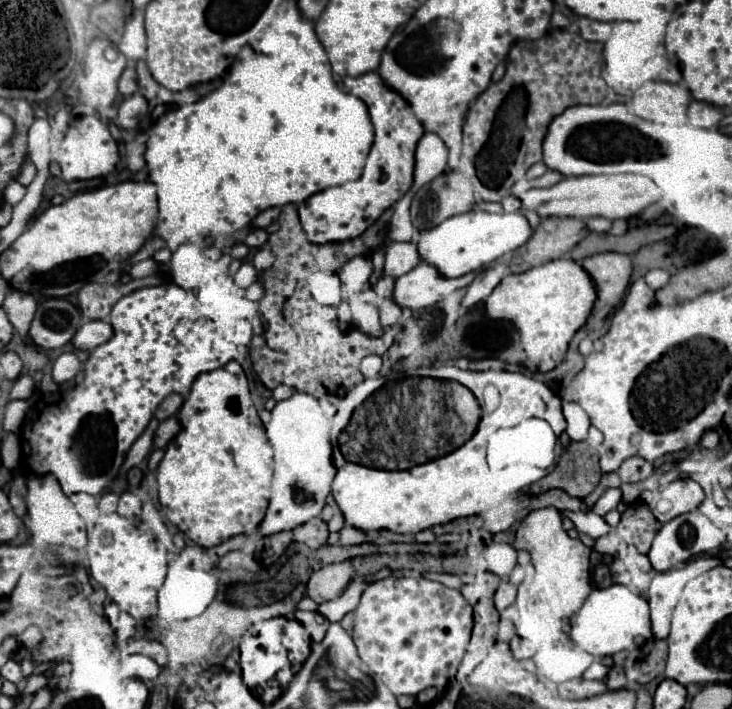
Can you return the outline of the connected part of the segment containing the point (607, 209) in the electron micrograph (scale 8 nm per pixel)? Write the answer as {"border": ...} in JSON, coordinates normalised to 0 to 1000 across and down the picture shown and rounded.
{"border":[[[818,245],[818,248],[772,248],[753,265],[734,268],[731,296],[739,307],[745,305],[783,305],[783,307],[807,307],[824,305],[832,310],[859,307],[878,299],[884,291],[900,282],[900,262],[889,251],[876,245]]]}

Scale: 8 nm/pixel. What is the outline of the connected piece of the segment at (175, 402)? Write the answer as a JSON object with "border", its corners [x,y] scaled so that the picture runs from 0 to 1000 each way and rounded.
{"border":[[[231,556],[231,559],[217,570],[217,575],[214,575],[214,581],[212,581],[212,590],[214,590],[214,592],[225,592],[225,590],[231,590],[231,587],[239,587],[242,578],[247,575],[247,567],[250,567],[250,561],[247,561],[245,556]]]}

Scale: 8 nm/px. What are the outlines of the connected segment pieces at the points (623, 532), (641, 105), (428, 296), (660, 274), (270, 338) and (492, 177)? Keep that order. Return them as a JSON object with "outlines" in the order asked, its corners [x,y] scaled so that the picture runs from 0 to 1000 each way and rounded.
{"outlines":[[[[862,711],[848,725],[848,736],[843,739],[840,748],[857,767],[865,767],[873,779],[884,781],[900,745],[903,739],[881,711]]],[[[884,116],[867,130],[862,152],[867,164],[887,172],[933,175],[941,141],[941,130],[928,118]]],[[[572,372],[561,384],[540,395],[537,426],[548,434],[583,434],[613,417],[619,409],[643,401],[649,386],[635,386],[630,392],[605,392],[586,372]]],[[[889,381],[889,384],[881,386],[881,395],[884,395],[884,401],[887,401],[892,409],[898,409],[898,406],[903,406],[903,403],[911,401],[914,386],[911,386],[908,381]]],[[[365,412],[359,417],[359,423],[354,426],[354,432],[357,432],[357,443],[362,446],[365,485],[376,494],[389,494],[389,491],[400,491],[406,485],[406,474],[387,451],[387,443],[381,437],[384,432],[378,429],[381,423],[387,423],[387,417],[376,417],[373,412]]],[[[750,42],[736,56],[712,56],[706,59],[693,85],[693,102],[682,116],[673,116],[657,135],[684,135],[679,144],[679,158],[652,161],[641,155],[638,172],[633,178],[633,217],[627,240],[643,254],[646,265],[663,285],[684,285],[701,265],[701,260],[717,248],[717,243],[742,226],[742,195],[747,192],[747,178],[769,155],[791,147],[821,147],[827,141],[829,118],[821,110],[821,73],[818,59],[802,59],[791,48],[777,42]]]]}

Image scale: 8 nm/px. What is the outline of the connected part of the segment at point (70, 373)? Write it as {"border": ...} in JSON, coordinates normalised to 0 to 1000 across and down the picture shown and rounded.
{"border":[[[100,496],[83,499],[72,511],[72,516],[70,516],[70,530],[72,530],[72,536],[78,542],[86,542],[86,539],[100,536],[108,525],[111,525],[111,511],[108,511],[108,505]]]}

